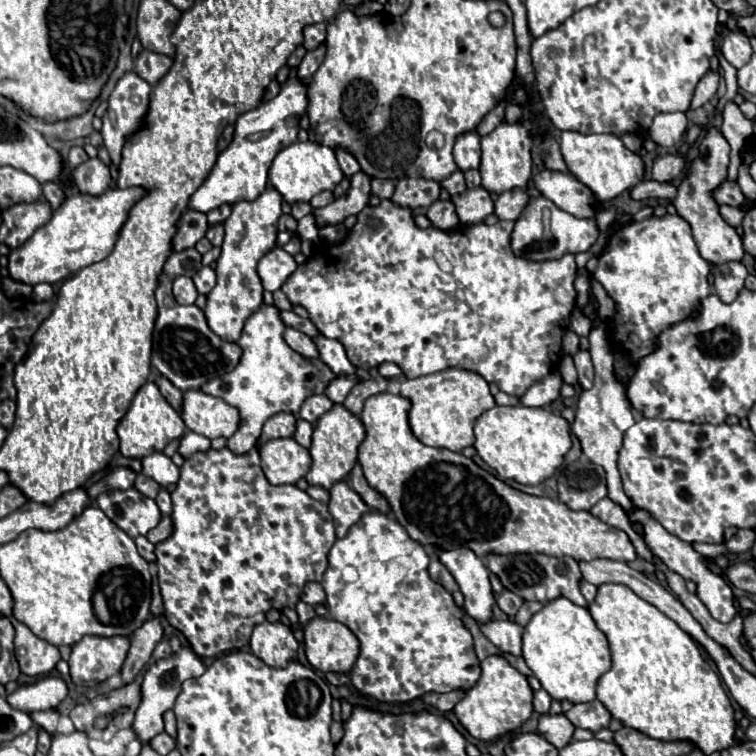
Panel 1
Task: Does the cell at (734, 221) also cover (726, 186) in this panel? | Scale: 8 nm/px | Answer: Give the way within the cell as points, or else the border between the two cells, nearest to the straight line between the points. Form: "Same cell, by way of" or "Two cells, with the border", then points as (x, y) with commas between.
Two cells, with the border (718, 204), (727, 204), (731, 205), (731, 207), (738, 208), (743, 207)

